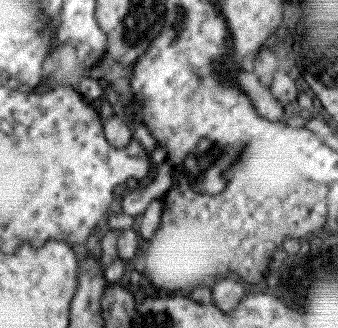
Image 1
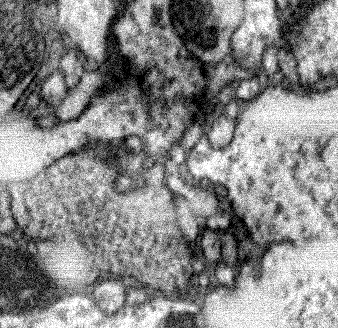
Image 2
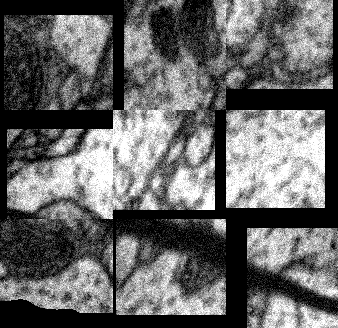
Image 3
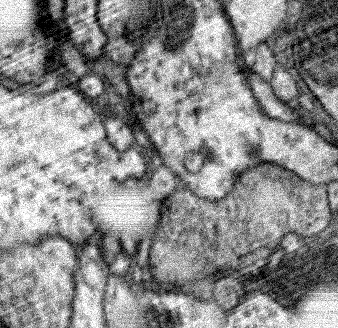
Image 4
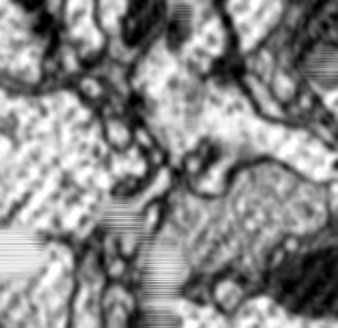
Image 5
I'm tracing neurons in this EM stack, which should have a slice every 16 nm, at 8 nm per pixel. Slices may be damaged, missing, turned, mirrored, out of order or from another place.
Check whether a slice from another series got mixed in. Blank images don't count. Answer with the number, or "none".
none

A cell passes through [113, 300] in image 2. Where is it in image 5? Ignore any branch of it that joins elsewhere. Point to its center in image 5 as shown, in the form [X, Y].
[228, 293]

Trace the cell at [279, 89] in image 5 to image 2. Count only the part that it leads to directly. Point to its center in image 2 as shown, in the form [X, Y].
[54, 89]

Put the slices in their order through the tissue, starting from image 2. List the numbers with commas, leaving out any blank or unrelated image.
2, 1, 5, 3, 4

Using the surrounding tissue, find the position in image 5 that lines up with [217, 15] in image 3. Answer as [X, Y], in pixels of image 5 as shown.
[126, 4]

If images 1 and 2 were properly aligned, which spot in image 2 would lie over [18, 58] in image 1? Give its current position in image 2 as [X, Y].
[319, 58]

